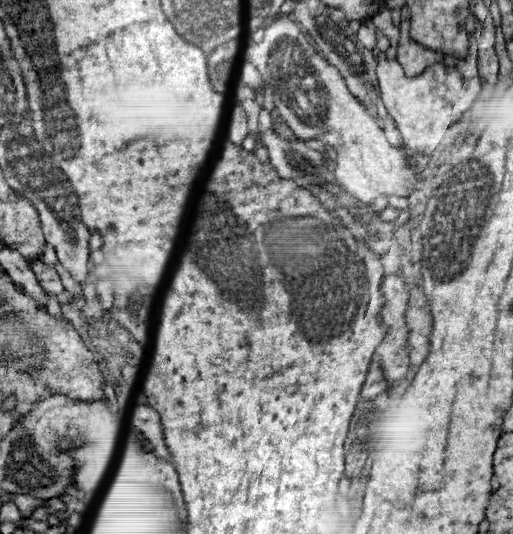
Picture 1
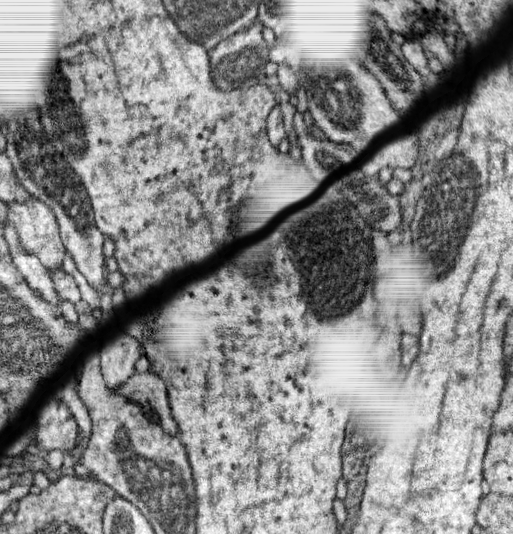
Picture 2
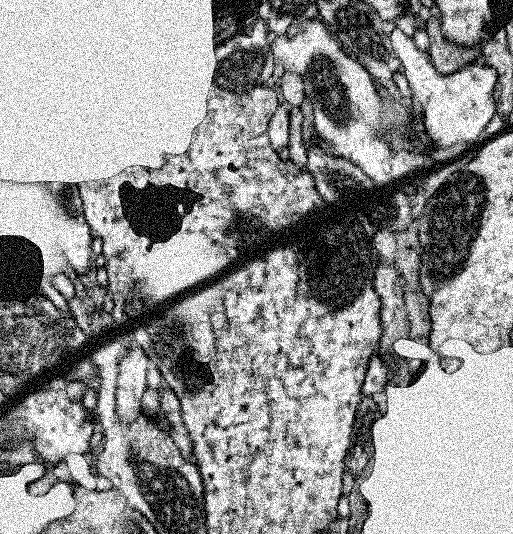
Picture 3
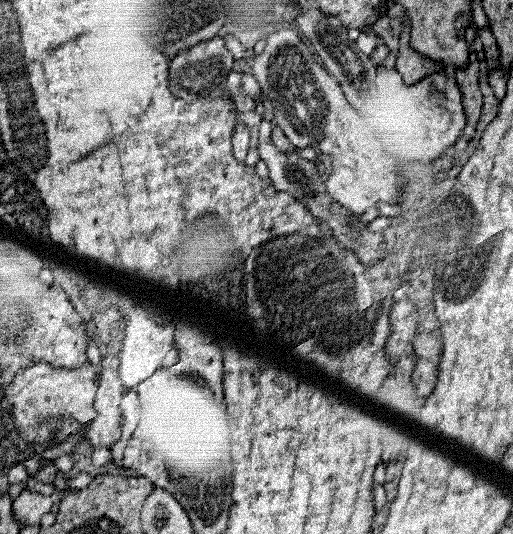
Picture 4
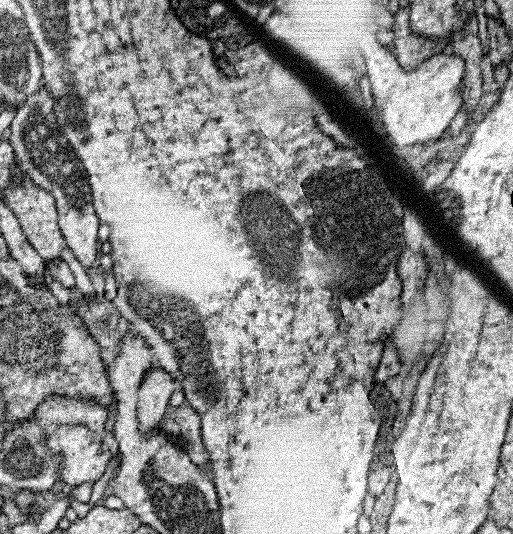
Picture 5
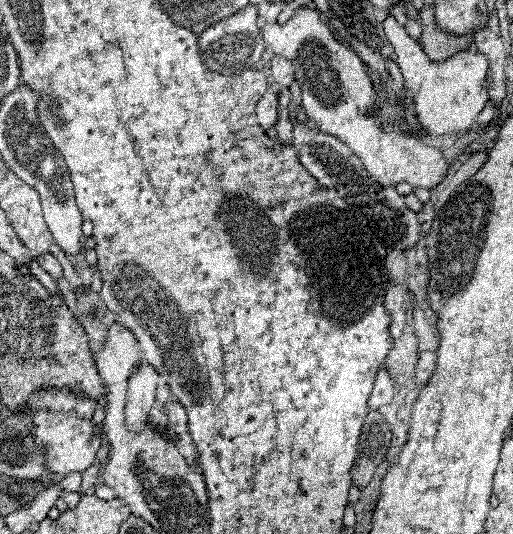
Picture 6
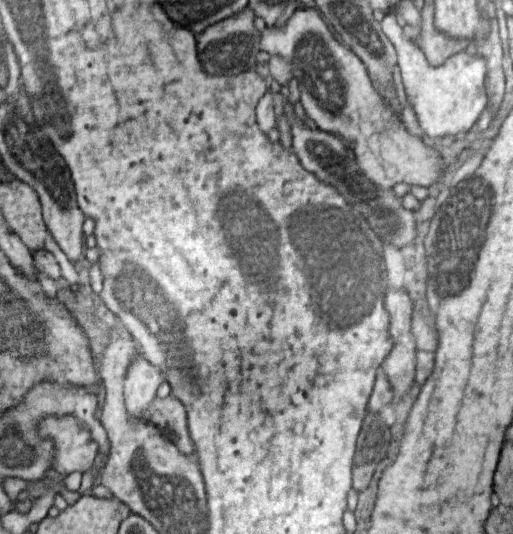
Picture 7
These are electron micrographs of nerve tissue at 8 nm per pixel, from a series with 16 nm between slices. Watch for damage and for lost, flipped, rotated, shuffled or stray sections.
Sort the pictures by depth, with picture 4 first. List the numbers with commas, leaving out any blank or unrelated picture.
4, 1, 2, 7, 5, 6, 3

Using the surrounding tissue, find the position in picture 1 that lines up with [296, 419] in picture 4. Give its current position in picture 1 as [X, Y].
[245, 462]

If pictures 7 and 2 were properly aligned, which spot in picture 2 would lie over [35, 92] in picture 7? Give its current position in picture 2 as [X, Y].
[45, 104]

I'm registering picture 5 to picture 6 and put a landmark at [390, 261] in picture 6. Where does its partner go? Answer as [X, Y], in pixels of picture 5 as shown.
[408, 223]

